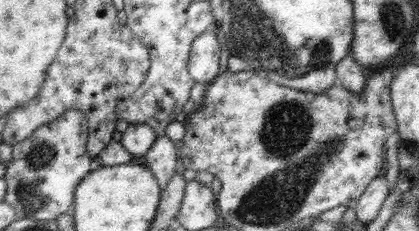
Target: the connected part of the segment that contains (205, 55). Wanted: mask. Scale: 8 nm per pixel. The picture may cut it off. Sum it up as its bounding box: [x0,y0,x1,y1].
[188,31,222,84]

